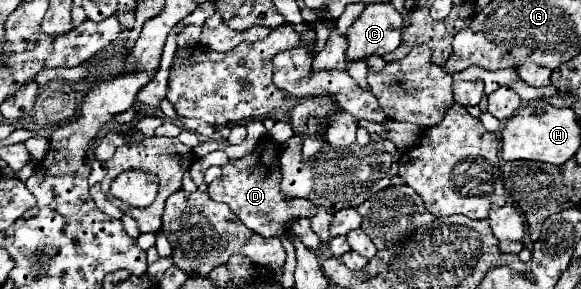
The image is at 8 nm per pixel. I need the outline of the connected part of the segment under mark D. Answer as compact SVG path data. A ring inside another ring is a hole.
M268 137L260 139L260 143L248 155L244 155L242 159L230 159L226 165L222 165L222 175L208 185L210 199L226 203L240 217L240 221L244 221L246 227L250 227L262 237L280 237L286 233L290 221L306 217L312 221L314 233L326 243L330 239L328 227L330 227L332 211L324 207L316 207L308 199L286 199L282 195L280 191L282 171L276 165L280 153L282 153L280 143Z

